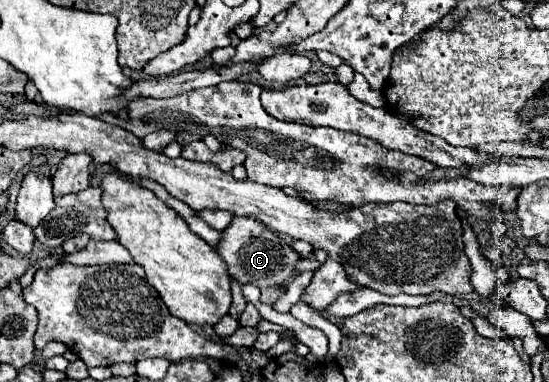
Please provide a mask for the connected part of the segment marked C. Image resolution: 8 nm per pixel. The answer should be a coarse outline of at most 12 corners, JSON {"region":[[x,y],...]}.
{"region":[[233,218],[217,252],[241,284],[269,288],[299,254],[257,218]]}

